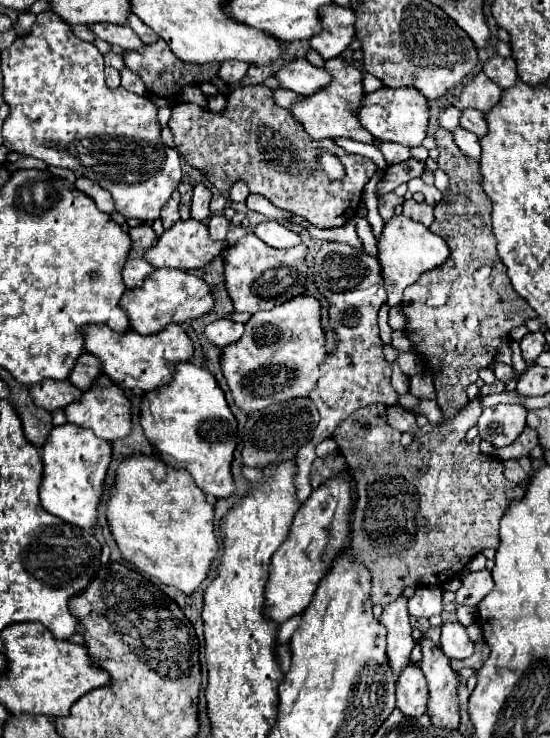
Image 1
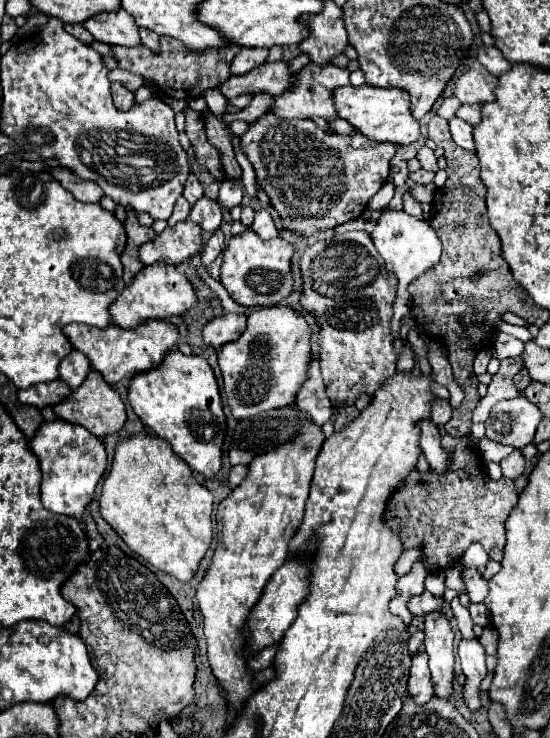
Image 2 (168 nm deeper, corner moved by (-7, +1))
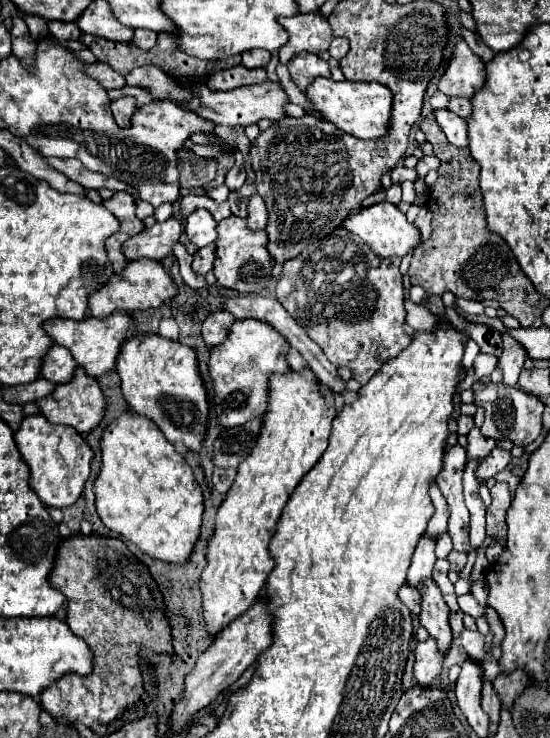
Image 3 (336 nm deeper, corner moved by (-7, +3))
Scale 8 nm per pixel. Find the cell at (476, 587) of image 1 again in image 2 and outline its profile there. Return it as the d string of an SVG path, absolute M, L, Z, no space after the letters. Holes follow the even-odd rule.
M473 568L463 570L461 572L461 580L467 586L467 594L471 602L483 602L483 598L487 596L487 580Z

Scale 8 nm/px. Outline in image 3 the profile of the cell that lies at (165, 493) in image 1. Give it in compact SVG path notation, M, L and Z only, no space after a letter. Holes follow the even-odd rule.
M127 412L113 420L103 434L101 440L101 472L95 480L95 496L97 496L97 514L101 522L121 534L123 538L131 540L141 552L149 554L151 558L185 566L191 558L195 542L199 540L201 520L203 520L203 492L201 486L195 482L193 472L185 458L175 450L171 442L163 436L163 432L145 416Z

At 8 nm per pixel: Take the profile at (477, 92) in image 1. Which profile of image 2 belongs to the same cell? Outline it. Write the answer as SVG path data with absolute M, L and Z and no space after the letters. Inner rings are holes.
M473 60L471 66L457 78L453 96L463 104L473 104L473 102L483 104L495 100L493 94L495 86L497 86L497 78L491 76L491 72L487 72L477 60Z

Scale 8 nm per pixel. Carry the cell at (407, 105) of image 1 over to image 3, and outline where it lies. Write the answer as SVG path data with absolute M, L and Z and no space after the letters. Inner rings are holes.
M315 78L315 82L307 88L305 94L325 120L333 122L339 130L347 134L353 134L363 140L377 140L389 132L393 92L387 90L387 86L381 86L377 82L335 82L331 78Z

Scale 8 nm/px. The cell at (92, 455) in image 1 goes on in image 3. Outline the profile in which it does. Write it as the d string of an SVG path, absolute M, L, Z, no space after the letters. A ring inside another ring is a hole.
M35 414L23 420L21 428L15 432L15 442L31 468L31 488L45 506L67 508L79 500L85 482L91 476L95 452L75 428L51 424L47 418L43 418L43 414Z

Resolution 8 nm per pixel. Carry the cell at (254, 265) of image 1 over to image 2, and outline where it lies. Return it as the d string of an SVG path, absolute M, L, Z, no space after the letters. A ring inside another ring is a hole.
M245 228L241 234L233 236L223 250L221 284L241 306L275 306L293 290L291 256L291 244L283 242L281 238L261 240L259 236L255 236L255 232L251 232L251 228Z

